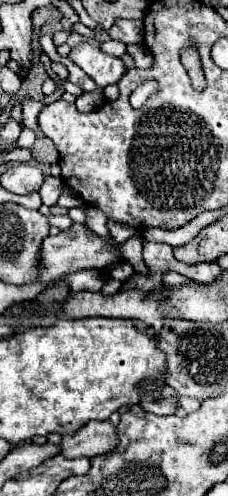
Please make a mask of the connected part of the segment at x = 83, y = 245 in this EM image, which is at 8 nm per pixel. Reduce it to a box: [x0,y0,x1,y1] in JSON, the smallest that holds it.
[34,224,120,282]

